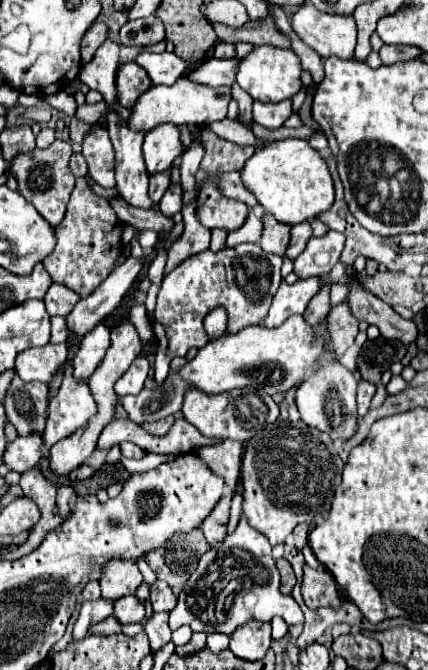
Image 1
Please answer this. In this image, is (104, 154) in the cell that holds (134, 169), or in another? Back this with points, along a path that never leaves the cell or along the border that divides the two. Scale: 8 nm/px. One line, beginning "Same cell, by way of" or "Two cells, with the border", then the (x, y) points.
Two cells, with the border (103, 124), (106, 126), (108, 133), (110, 134), (112, 145), (114, 145), (114, 151), (116, 156), (116, 187)

